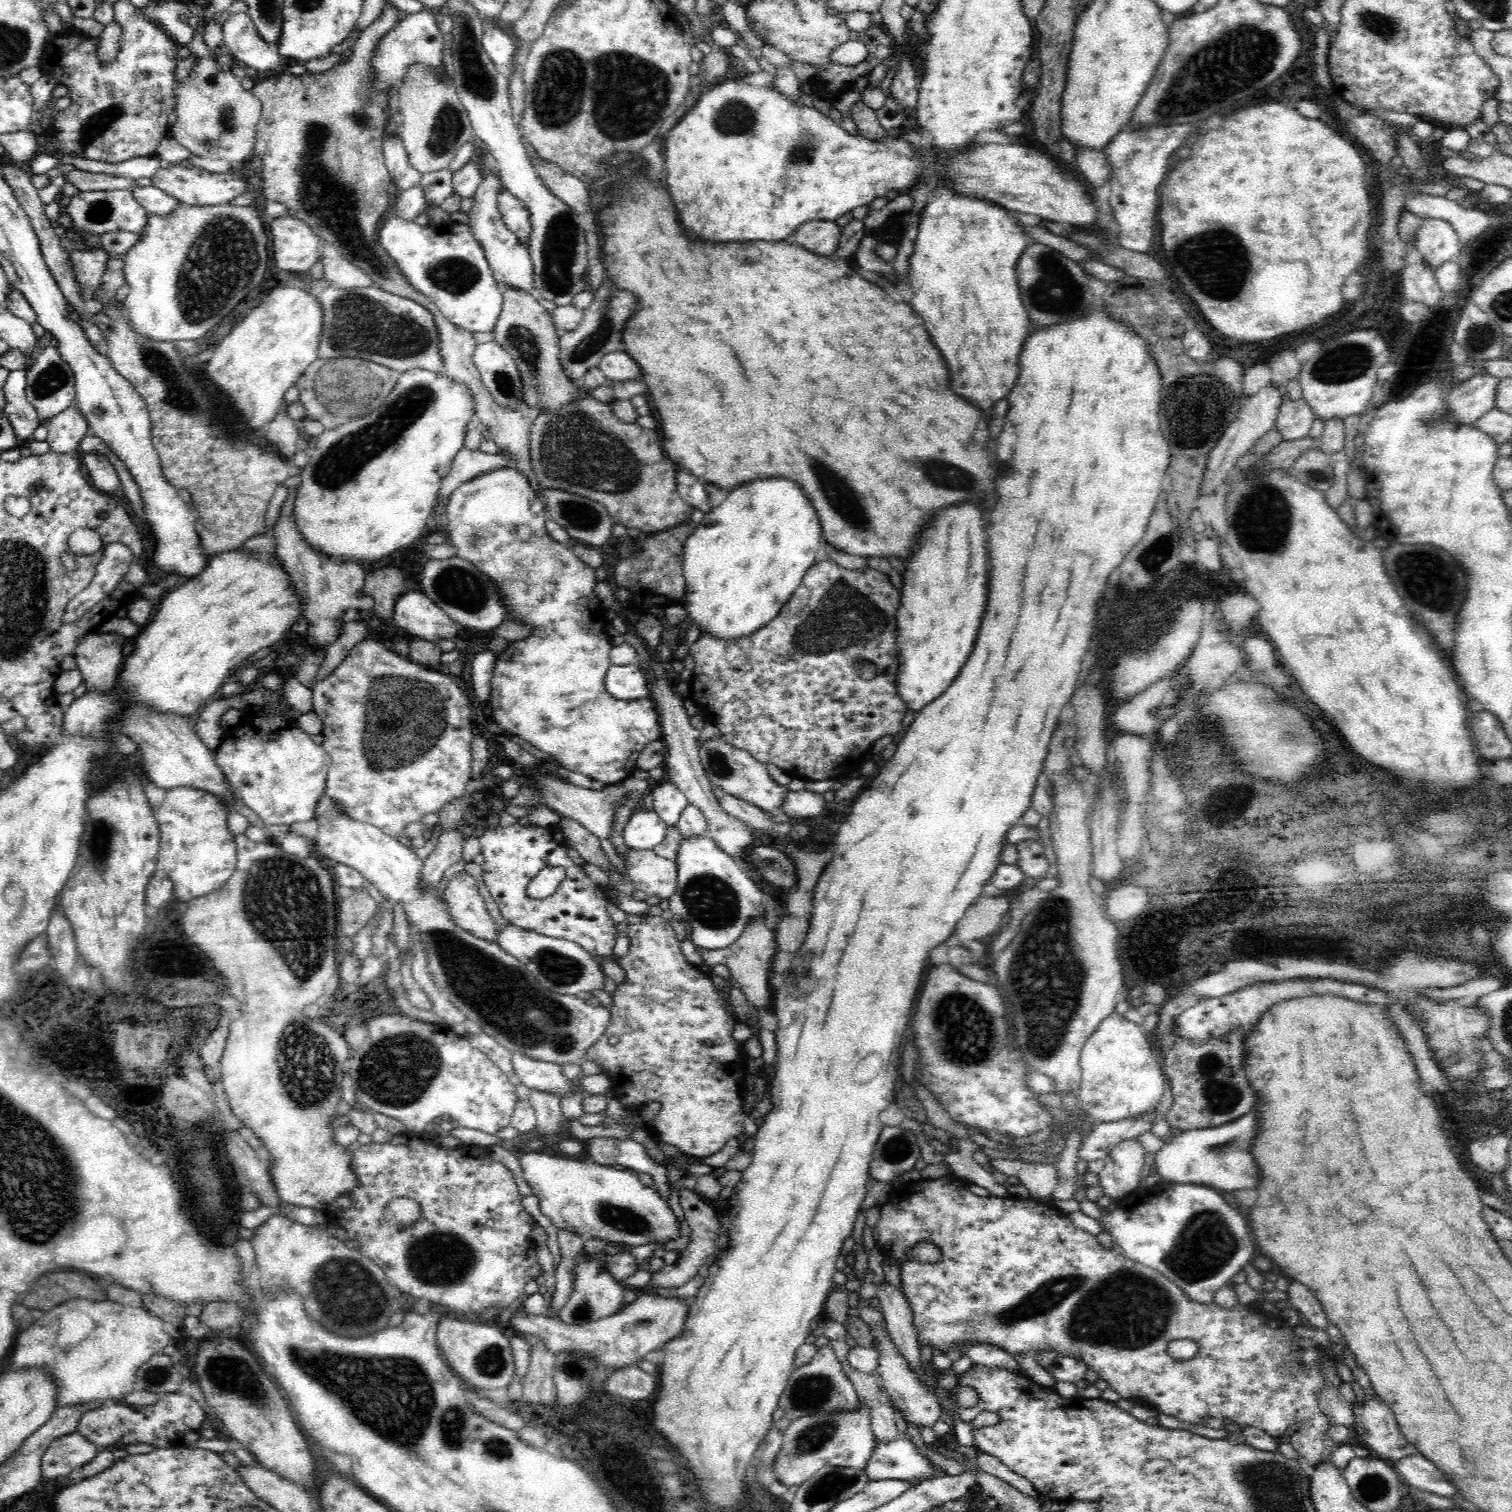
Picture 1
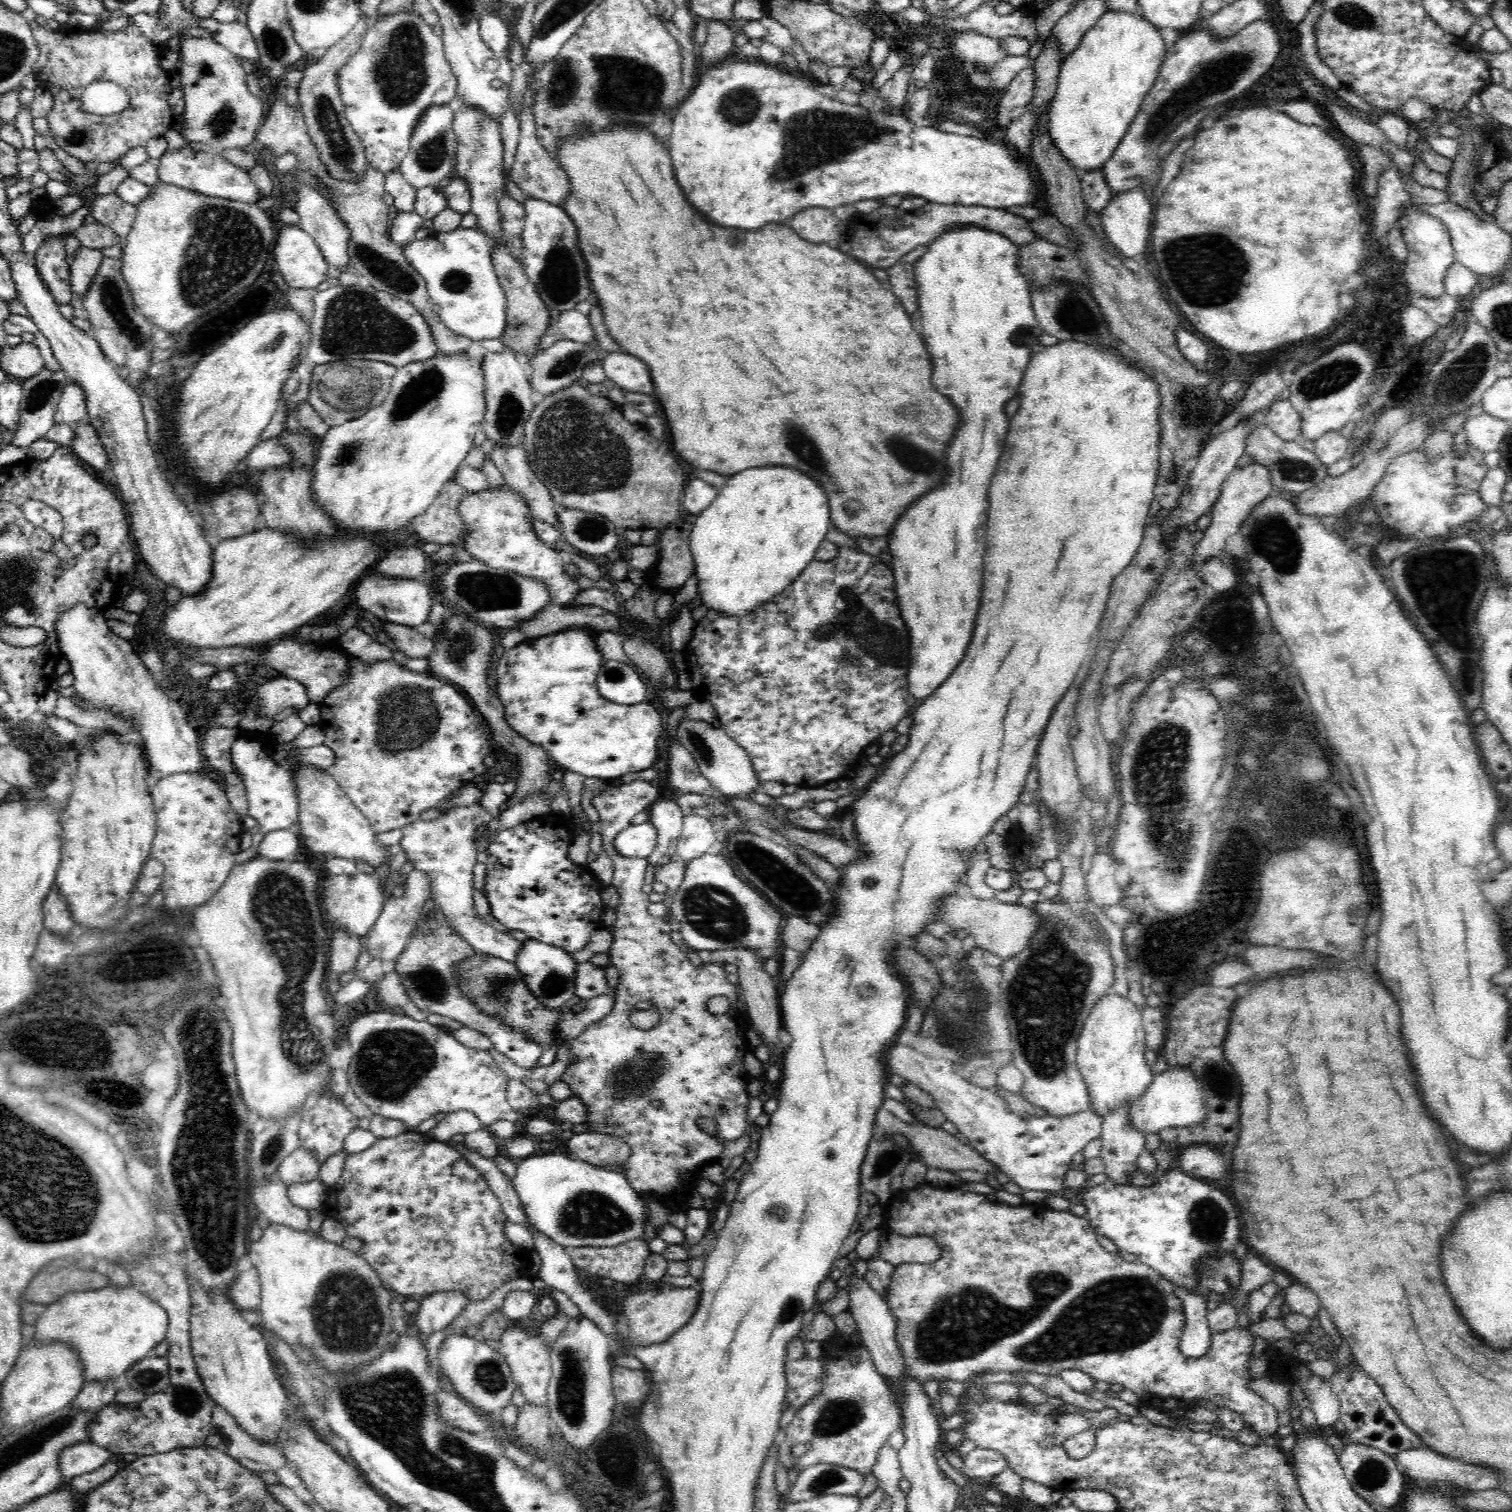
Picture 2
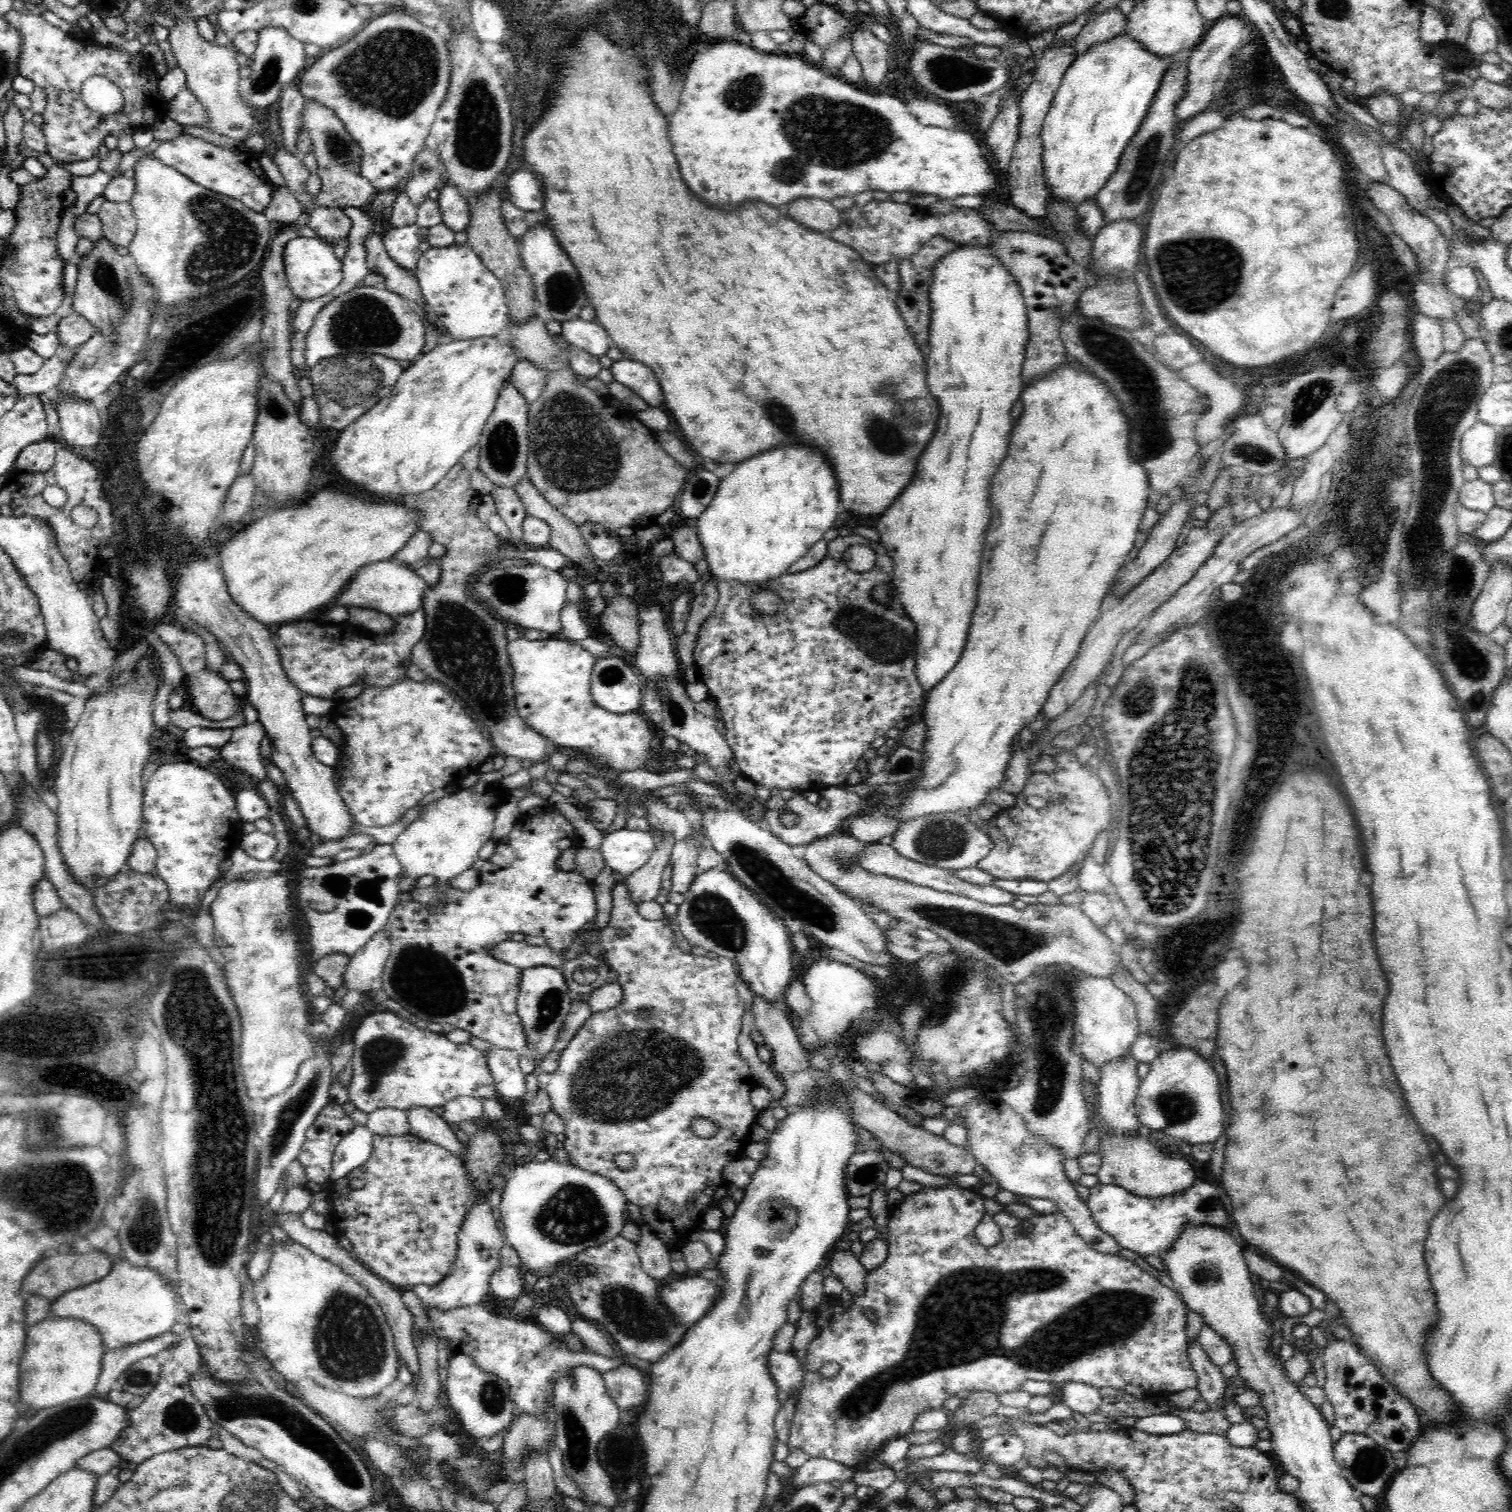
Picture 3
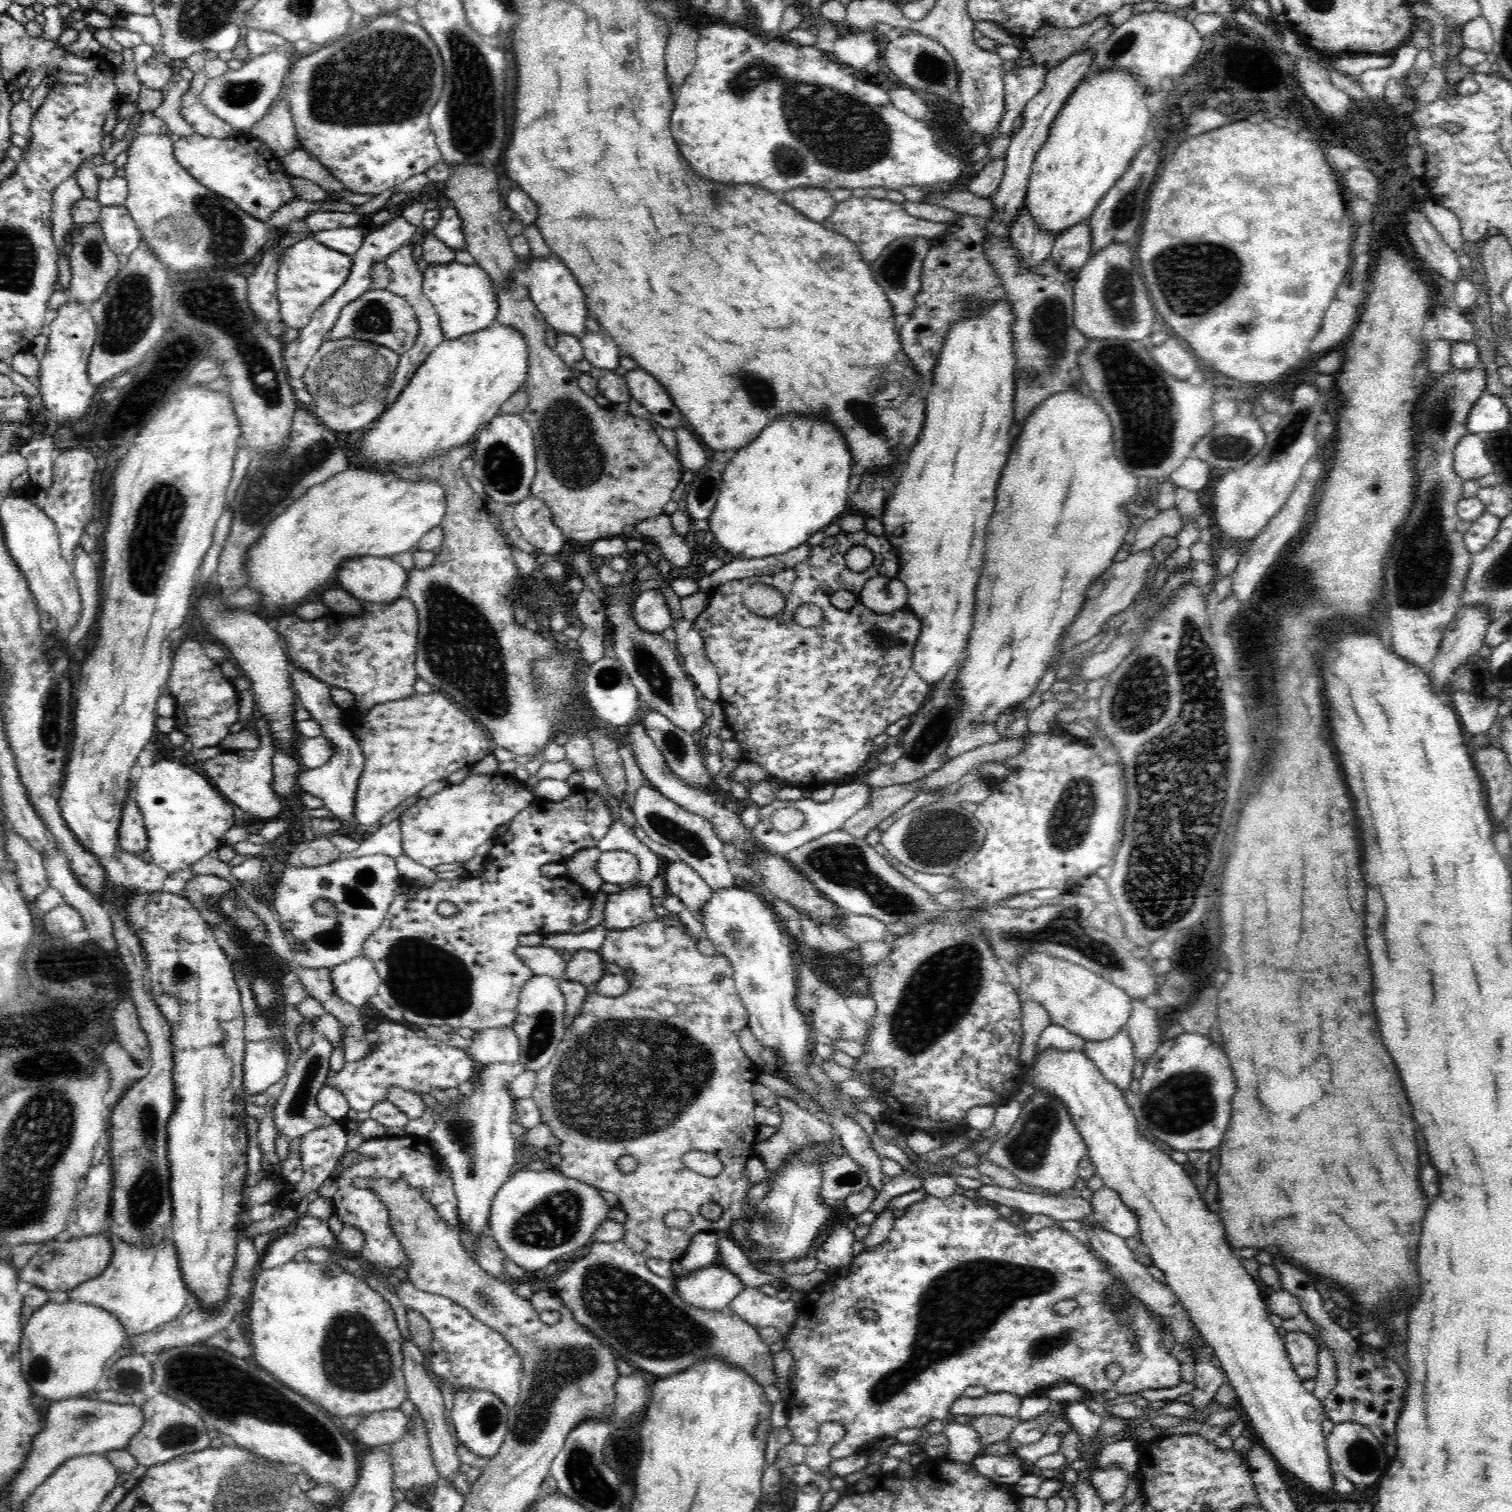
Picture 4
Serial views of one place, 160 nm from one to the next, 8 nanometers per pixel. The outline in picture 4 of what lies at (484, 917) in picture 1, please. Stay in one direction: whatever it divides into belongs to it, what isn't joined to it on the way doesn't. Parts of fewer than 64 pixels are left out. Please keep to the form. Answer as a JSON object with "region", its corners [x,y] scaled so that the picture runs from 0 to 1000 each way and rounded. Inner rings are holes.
{"region":[[[329,510],[324,512],[311,511],[305,518],[296,517],[292,522],[283,528],[278,527],[275,531],[265,538],[267,565],[272,567],[274,570],[285,575],[291,571],[307,571],[313,567],[316,560],[326,556],[326,550],[329,546],[339,544],[343,537],[353,530],[354,528],[353,524],[347,519],[343,517],[336,511]],[[358,624],[355,626],[345,626],[341,627],[341,632],[353,642],[354,646],[362,645],[372,647],[375,636],[372,634],[372,630]]]}

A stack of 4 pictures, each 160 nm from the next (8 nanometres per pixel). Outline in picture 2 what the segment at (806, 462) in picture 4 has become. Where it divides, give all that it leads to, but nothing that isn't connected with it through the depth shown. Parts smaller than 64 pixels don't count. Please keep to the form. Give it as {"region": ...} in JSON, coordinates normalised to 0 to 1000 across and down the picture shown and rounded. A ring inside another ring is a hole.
{"region":[[[508,308],[508,310],[496,310],[493,312],[489,312],[487,315],[484,315],[481,317],[481,320],[478,321],[479,323],[476,324],[474,329],[470,332],[468,336],[466,336],[458,347],[458,350],[456,356],[456,364],[459,370],[459,377],[462,383],[462,395],[461,398],[468,401],[470,404],[474,404],[480,408],[492,408],[494,406],[500,404],[503,399],[510,398],[512,394],[515,394],[516,392],[519,392],[519,389],[522,388],[526,381],[529,381],[529,378],[538,370],[543,358],[546,356],[548,351],[549,351],[550,341],[548,329],[545,328],[544,323],[540,320],[540,317],[534,316],[533,313],[525,311],[525,310],[517,310],[517,308]]]}

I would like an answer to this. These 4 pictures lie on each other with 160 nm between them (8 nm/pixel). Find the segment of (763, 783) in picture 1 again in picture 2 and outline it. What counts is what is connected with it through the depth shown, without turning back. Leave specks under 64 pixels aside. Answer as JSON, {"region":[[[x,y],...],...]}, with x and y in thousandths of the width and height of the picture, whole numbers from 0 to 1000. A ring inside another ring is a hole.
{"region":[[[452,475],[447,483],[450,493],[459,500],[464,511],[470,517],[476,526],[493,527],[496,526],[496,524],[500,524],[503,521],[501,513],[493,495],[490,495],[477,481],[472,481],[470,478],[460,478]]]}

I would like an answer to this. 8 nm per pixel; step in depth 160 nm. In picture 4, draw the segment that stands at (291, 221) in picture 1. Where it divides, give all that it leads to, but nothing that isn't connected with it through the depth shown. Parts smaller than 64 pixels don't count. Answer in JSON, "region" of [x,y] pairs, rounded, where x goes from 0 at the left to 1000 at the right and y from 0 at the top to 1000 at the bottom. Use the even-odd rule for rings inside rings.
{"region":[[[206,157],[195,160],[188,165],[183,181],[183,196],[185,199],[185,210],[187,216],[200,218],[208,208],[208,205],[222,193],[231,183],[233,169],[222,167]]]}

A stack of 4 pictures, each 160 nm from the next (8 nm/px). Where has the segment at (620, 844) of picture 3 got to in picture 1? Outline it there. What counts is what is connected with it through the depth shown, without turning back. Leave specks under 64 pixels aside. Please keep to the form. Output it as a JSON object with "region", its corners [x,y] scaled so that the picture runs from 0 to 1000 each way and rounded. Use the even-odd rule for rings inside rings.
{"region":[[[422,534],[413,545],[412,554],[415,560],[430,562],[439,556],[440,548],[440,544],[434,536]]]}

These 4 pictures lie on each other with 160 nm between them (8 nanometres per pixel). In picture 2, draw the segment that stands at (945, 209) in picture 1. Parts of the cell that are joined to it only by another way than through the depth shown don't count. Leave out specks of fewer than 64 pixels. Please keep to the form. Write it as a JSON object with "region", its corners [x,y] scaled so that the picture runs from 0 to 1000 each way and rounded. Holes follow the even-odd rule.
{"region":[[[643,147],[628,150],[626,153],[624,153],[622,156],[616,159],[614,165],[606,172],[604,183],[605,183],[605,188],[608,190],[608,208],[610,209],[608,210],[608,214],[610,214],[610,218],[611,218],[610,222],[611,222],[611,226],[614,229],[614,233],[615,233],[616,241],[618,241],[616,253],[618,253],[618,255],[619,255],[620,259],[623,259],[624,262],[627,262],[630,265],[630,267],[632,267],[632,270],[634,270],[634,272],[636,275],[636,282],[634,283],[634,286],[632,286],[632,288],[631,288],[631,291],[630,291],[630,294],[627,296],[628,315],[627,315],[626,320],[622,321],[622,323],[619,323],[619,324],[616,324],[615,327],[610,328],[608,331],[606,331],[606,333],[603,333],[599,337],[599,340],[594,344],[594,347],[591,348],[591,352],[587,356],[587,363],[590,367],[589,374],[592,384],[594,401],[595,402],[598,413],[601,416],[601,420],[602,421],[603,440],[601,443],[601,456],[604,462],[606,462],[607,464],[609,464],[627,450],[628,446],[631,444],[631,442],[638,435],[639,429],[640,429],[642,423],[643,423],[644,411],[646,411],[644,409],[646,409],[646,405],[647,405],[647,401],[648,401],[648,390],[649,390],[649,373],[651,373],[651,365],[652,365],[651,354],[652,354],[652,344],[653,344],[653,323],[655,323],[655,317],[656,317],[657,312],[659,312],[659,307],[661,304],[663,295],[664,295],[664,291],[665,291],[665,287],[667,287],[667,276],[664,274],[664,267],[669,262],[672,262],[681,238],[682,237],[683,231],[687,229],[687,224],[690,220],[687,211],[685,210],[680,185],[674,179],[673,162],[660,153],[651,151],[651,150]]]}

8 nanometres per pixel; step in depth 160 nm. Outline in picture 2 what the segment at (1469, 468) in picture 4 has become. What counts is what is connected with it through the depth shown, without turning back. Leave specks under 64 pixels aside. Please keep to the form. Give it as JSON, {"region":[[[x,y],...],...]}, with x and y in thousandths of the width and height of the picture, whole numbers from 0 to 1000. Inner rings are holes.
{"region":[[[981,272],[979,276],[972,276],[968,280],[968,284],[972,296],[978,297],[982,300],[991,298],[997,286],[997,280]]]}

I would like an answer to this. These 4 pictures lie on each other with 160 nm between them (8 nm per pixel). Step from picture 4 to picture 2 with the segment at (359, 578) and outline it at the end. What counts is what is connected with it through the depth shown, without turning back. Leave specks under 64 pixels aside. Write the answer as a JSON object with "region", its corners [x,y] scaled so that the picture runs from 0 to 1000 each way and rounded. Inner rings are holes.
{"region":[[[248,379],[241,380],[233,388],[235,397],[239,403],[245,405],[253,411],[267,413],[271,415],[276,416],[283,412],[286,404],[286,392],[284,388],[278,382],[267,384],[267,382],[257,382],[249,381]]]}

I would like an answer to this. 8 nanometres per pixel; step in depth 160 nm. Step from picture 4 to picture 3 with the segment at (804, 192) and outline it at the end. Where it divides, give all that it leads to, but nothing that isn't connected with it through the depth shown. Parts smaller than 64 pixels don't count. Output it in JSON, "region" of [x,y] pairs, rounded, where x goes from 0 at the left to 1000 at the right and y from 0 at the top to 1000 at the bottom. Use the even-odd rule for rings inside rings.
{"region":[[[529,131],[519,137],[521,144],[538,153],[548,155],[556,149],[556,140],[549,133],[541,131]]]}

